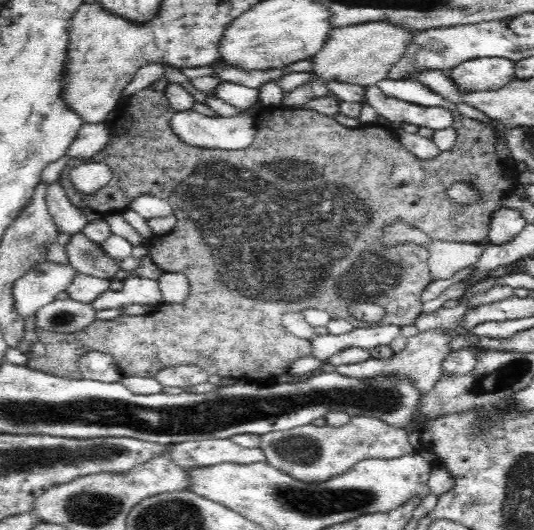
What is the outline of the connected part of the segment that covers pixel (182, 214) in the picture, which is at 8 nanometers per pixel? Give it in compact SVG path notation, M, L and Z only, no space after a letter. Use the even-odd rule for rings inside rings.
M164 77L164 78L162 78L162 79L161 79L161 80L160 80L160 81L158 81L158 82L157 82L157 83L153 83L153 84L151 84L151 85L150 85L150 86L149 86L149 87L147 87L147 88L146 88L146 89L143 89L143 90L142 90L142 91L139 91L139 92L138 92L138 93L135 93L135 95L133 95L133 96L131 96L131 97L130 97L130 98L129 98L129 100L128 100L128 101L126 101L126 102L124 102L124 104L123 104L123 105L122 105L122 106L121 106L121 108L120 108L120 109L119 109L119 112L118 112L118 113L119 113L119 119L117 119L117 121L115 121L115 125L123 125L123 127L111 127L111 132L110 132L110 136L109 136L109 139L108 139L108 143L107 143L107 146L106 146L106 147L105 147L105 148L104 148L104 149L103 149L103 151L101 151L101 152L100 152L100 153L97 153L97 155L93 155L93 158L92 158L92 159L91 159L91 160L90 160L90 159L87 159L87 160L85 160L85 159L70 159L70 161L69 161L69 162L68 162L68 163L67 163L67 166L66 166L66 167L65 167L65 168L63 168L63 171L62 171L62 172L61 172L61 173L60 173L60 177L59 177L59 182L61 182L61 186L63 186L63 189L64 189L64 190L65 190L65 193L66 193L66 194L67 194L67 197L68 197L68 198L69 198L69 199L70 199L70 200L71 200L71 201L72 201L72 202L73 202L73 205L76 205L76 206L77 206L77 207L78 207L78 208L80 208L80 209L83 209L83 208L89 208L89 209L91 209L91 210L92 210L92 211L93 211L93 212L97 212L97 213L99 213L99 214L101 214L101 215L105 215L105 214L106 214L106 213L113 213L113 212L118 212L118 211L124 211L124 210L125 210L125 209L127 209L127 207L128 207L128 205L129 205L129 204L130 204L130 203L131 203L131 202L132 202L132 201L133 201L133 200L134 200L134 199L135 199L135 198L136 198L136 197L139 197L139 195L141 195L141 194L143 194L143 195L147 195L147 194L149 194L149 195L152 195L152 196L155 196L155 197L158 197L158 198L161 198L161 199L164 199L164 200L165 200L165 201L169 201L169 205L171 205L171 207L172 207L172 210L173 210L173 212L174 212L174 217L175 217L175 218L177 218L177 219L178 219L178 222L177 222L177 223L176 223L176 227L175 227L175 229L173 229L173 231L171 231L171 233L167 233L167 234L161 234L161 235L160 235L160 236L159 236L159 237L158 237L158 238L155 238L155 237L151 237L151 238L150 238L150 239L149 239L149 240L147 240L147 241L146 241L146 242L147 242L147 244L148 244L148 254L149 254L149 256L151 256L151 258L153 258L153 263L155 263L155 264L157 264L157 266L159 266L159 268L161 268L161 270L163 270L163 271L164 271L164 272L183 272L183 274L185 274L185 276L187 276L187 280L189 280L189 286L191 286L191 293L189 293L189 295L188 295L188 297L187 297L187 301L185 301L185 303L175 303L175 304L165 304L165 303L163 303L163 302L162 302L162 303L160 303L160 304L159 304L159 305L158 305L158 306L157 306L157 307L156 307L156 308L154 308L154 309L153 309L153 311L152 311L152 312L149 312L149 313L147 313L147 314L143 314L143 315L139 315L139 316L135 316L135 315L127 315L127 314L125 314L125 315L121 315L121 317L117 317L117 319L113 319L113 320L97 320L97 319L96 319L96 320L95 320L95 321L94 321L94 322L93 322L93 323L92 323L92 324L91 324L91 325L89 325L89 327L86 327L86 328L85 328L85 329L82 329L82 330L81 330L81 331L76 331L76 332L75 332L75 333L55 333L55 332L53 332L53 331L45 331L45 330L44 330L44 329L41 329L41 328L39 328L39 327L37 327L37 328L36 328L36 329L35 329L35 331L36 331L36 334L37 334L37 335L38 335L38 338L39 338L39 339L40 339L40 340L41 340L41 343L43 343L43 345L44 345L44 346L45 346L45 347L46 347L46 350L45 350L45 353L44 353L44 354L43 354L43 355L40 355L40 357L37 357L37 358L35 358L35 359L28 359L28 363L27 363L27 364L26 364L26 367L29 367L29 368L31 368L31 369L33 369L33 370L37 370L37 371L44 371L44 372L47 372L47 373L48 373L48 374L51 374L51 375L58 375L58 376L61 376L61 377L64 377L64 378L69 378L69 379L79 379L79 372L80 372L80 368L79 368L79 364L78 364L78 361L79 361L79 360L80 360L80 359L81 359L81 357L86 357L86 356L90 356L90 354L100 354L100 355L102 355L102 354L104 354L104 355L105 355L105 356L108 356L108 357L111 357L111 358L113 358L113 359L114 359L114 361L115 361L115 364L116 364L116 365L117 365L117 368L118 368L118 370L119 370L119 371L120 371L120 372L121 372L121 375L122 375L122 377L123 377L123 378L125 378L125 377L135 377L135 376L139 376L139 377L153 377L153 378L155 378L155 373L157 373L157 371L161 371L161 369L163 369L163 368L167 368L167 367L174 367L174 366L177 366L177 365L182 365L182 364L189 364L189 365L195 365L195 366L197 366L197 367L201 367L201 368L203 368L203 369L205 369L205 371L207 371L207 372L209 372L209 375L213 375L213 374L217 374L217 375L220 375L220 376L222 376L222 377L223 377L223 378L225 378L225 377L228 377L228 376L230 376L230 375L238 375L238 376L240 376L240 378L242 378L242 379L250 379L250 378L252 378L252 377L253 377L253 378L255 378L255 379L258 379L258 380L259 380L259 381L260 381L260 379L262 379L262 378L270 378L270 377L271 377L271 376L273 376L273 375L274 375L274 379L275 379L275 377L276 377L276 376L277 376L277 375L283 375L283 373L287 373L287 372L288 372L288 371L289 371L289 368L291 368L291 363L293 363L293 361L297 361L297 359L302 359L302 358L303 358L303 357L305 357L305 358L306 358L306 359L308 359L308 358L311 358L311 356L312 356L312 353L311 353L311 342L310 342L310 341L309 341L309 339L303 339L303 338L301 338L301 337L297 337L297 336L295 336L295 335L293 335L293 334L292 334L292 333L290 333L290 332L289 332L289 330L288 330L288 329L287 329L287 328L286 328L286 327L284 327L284 326L283 326L283 322L282 322L282 317L283 317L283 315L285 315L285 313L289 313L289 312L299 312L299 311L301 311L301 312L302 312L302 311L303 311L303 310L304 310L304 309L309 309L309 308L315 308L315 309L321 309L321 310L323 310L323 311L326 311L326 312L327 312L327 313L329 313L329 315L330 315L330 316L331 316L331 317L332 317L332 319L345 319L345 321L348 321L348 322L349 322L349 323L351 323L351 324L355 324L355 325L357 325L357 326L362 326L362 325L364 325L364 322L361 322L361 321L358 321L358 320L357 320L357 319L355 319L355 317L353 317L353 315L351 315L351 312L349 312L349 307L351 307L351 303L355 303L355 302L357 302L357 303L376 303L376 304L377 304L377 305L380 305L380 306L381 306L381 307L383 307L383 309L385 309L385 311L386 311L386 314L385 314L385 317L383 317L383 319L380 319L380 320L379 320L379 321L378 321L378 322L377 322L377 323L375 323L375 325L377 325L377 326L382 326L382 325L387 325L387 324L395 324L395 325L398 325L398 326L401 326L401 327L403 327L403 326L406 326L406 325L409 325L409 324L413 324L413 323L414 323L414 321L415 321L415 319L417 319L417 317L419 317L419 312L420 312L420 309L421 309L421 308L422 308L422 303L423 303L423 302L421 302L421 298L420 298L420 293L423 293L423 289L425 289L425 287L427 287L427 285L429 285L429 283L431 283L431 282L432 282L432 281L433 281L433 280L434 280L434 278L433 278L433 274L432 274L432 267L431 267L431 266L430 266L430 265L429 265L429 264L428 264L428 261L429 261L429 250L427 250L427 246L421 246L421 244L415 244L415 242L405 242L405 243L402 243L402 244L401 244L401 243L398 243L398 244L393 244L393 245L392 245L392 246L387 246L387 247L383 247L383 245L381 245L381 243L379 243L379 237L381 237L381 234L383 234L383 233L384 233L384 230L385 230L385 229L386 229L386 226L389 226L389 225L390 225L390 224L395 224L395 223L396 223L396 222L404 222L404 223L407 223L407 224L409 224L409 226L411 226L411 227L413 227L413 228L415 228L415 229L419 229L419 230L421 230L421 232L423 232L423 234L427 234L427 235L428 235L428 236L429 236L429 237L430 237L430 239L432 239L432 240L433 240L433 241L450 241L450 242L463 242L463 243L472 243L472 244L485 244L485 243L488 243L488 242L489 242L489 239L488 239L488 235L489 235L489 234L490 234L490 228L491 228L491 219L492 219L492 215L493 215L493 213L492 213L492 212L493 212L493 211L495 211L495 210L494 210L494 209L495 209L495 208L498 208L498 207L499 207L499 206L500 206L500 201L501 201L501 198L502 198L502 197L503 197L503 195L505 195L505 193L509 193L509 191L512 191L512 190L513 190L513 187L514 187L514 186L515 186L515 185L516 185L516 184L517 184L517 183L516 183L516 181L515 181L515 179L517 179L517 171L516 171L516 170L515 170L515 169L514 169L514 168L513 168L513 165L509 165L509 166L508 166L508 165L504 165L504 163L502 163L502 161L500 161L500 158L499 158L499 157L498 157L498 154L497 154L497 149L498 149L498 139L496 139L496 138L495 138L495 133L494 133L494 131L492 131L492 129L490 129L490 127L488 127L488 126L487 126L487 125L484 125L484 124L483 124L483 123L480 123L480 122L479 122L479 121L476 121L476 120L475 120L475 119L470 119L470 118L469 118L469 117L464 117L464 116L463 116L463 115L461 115L461 113L459 113L459 111L457 111L457 110L456 110L456 111L455 111L455 112L453 112L453 113L452 113L452 115L453 115L453 118L454 118L454 123L453 123L453 126L452 126L452 127L453 127L453 128L454 128L454 130L455 130L455 135L456 135L456 139L457 139L457 141L456 141L456 145L455 145L455 147L453 147L453 149L449 149L449 151L443 151L443 152L441 152L441 153L439 153L439 155L437 155L437 157L435 157L435 159L431 159L431 161L424 161L424 160L423 160L423 159L417 159L417 158L416 158L416 156L415 156L415 155L414 155L414 154L413 154L413 153L412 153L412 152L411 152L411 151L408 151L408 150L407 150L407 149L406 149L406 148L405 148L405 147L404 147L404 146L403 146L403 144L401 144L401 142L399 142L399 138L398 138L398 136L397 136L397 135L395 135L395 133L393 133L393 131L392 131L392 129L390 129L390 128L389 128L389 127L388 127L388 126L386 126L386 125L360 125L360 126L359 126L359 127L357 127L357 128L349 128L349 127L344 127L344 126L343 126L343 125L340 125L340 124L339 124L339 123L338 123L338 122L337 122L337 121L336 121L336 120L335 120L335 119L334 119L334 117L329 117L329 116L327 116L327 115L322 115L322 114L321 114L321 113L318 113L318 112L317 112L317 111L314 111L314 110L313 110L313 109L307 109L307 108L298 108L298 109L289 109L289 110L287 110L287 109L286 109L286 108L279 108L279 107L266 107L266 108L263 108L263 109L262 109L262 111L261 111L261 113L259 113L259 115L256 115L256 117L255 117L255 119L256 119L256 127L257 127L257 132L256 132L256 133L255 133L255 137L254 137L254 143L253 143L253 144L252 144L252 145L251 145L251 146L250 146L250 147L247 147L247 148L246 148L246 149L239 149L239 150L223 150L223 149L201 149L201 148L199 148L199 147L193 147L193 146L191 146L191 145L187 145L187 144L185 144L185 142L183 142L183 141L182 141L182 139L181 139L181 138L180 138L180 137L179 137L179 136L178 136L178 135L177 135L177 134L175 134L175 132L173 132L173 130L171 130L171 127L170 127L170 125L171 125L171 118L172 118L172 117L173 117L173 115L174 115L174 114L175 114L175 113L176 113L176 112L175 112L175 111L174 111L174 110L173 110L173 107L172 107L172 106L171 106L171 105L170 105L170 103L169 103L169 102L168 102L168 100L167 100L167 97L166 97L166 88L167 88L167 84L168 84L168 81L167 81L167 79L166 79L166 78L165 78L165 77ZM161 157L162 157L162 158L166 158L166 157L169 157L169 173L162 173L162 172L160 172L160 173L157 173L157 167L151 167L151 169L149 169L149 171L151 171L151 172L149 172L149 173L140 173L140 172L139 172L139 171L147 171L147 169L141 169L141 167L143 167L143 166L144 166L144 165L143 165L143 163L144 163L144 162L145 162L145 161L149 161L149 158L151 158L151 160L156 160L156 161L155 161L155 162L156 162L156 163L159 163L159 162L160 162L160 158L161 158ZM90 161L92 161L92 162L95 162L95 163L105 163L105 164L106 164L106 165L109 165L109 168L111 168L111 173L112 173L112 179L111 179L111 181L109 181L109 183L108 183L108 184L107 184L107 185L105 185L105 187L102 187L102 188L101 188L101 189L99 189L99 191L96 191L96 192L95 192L95 193L88 193L88 195L87 195L87 196L86 196L86 197L80 197L80 196L78 196L78 194L77 194L77 191L76 191L76 189L75 189L75 186L73 186L73 184L72 184L72 183L70 183L70 170L72 170L72 169L73 169L73 168L75 168L75 167L79 167L79 165L84 165L84 164L85 164L85 163L86 163L86 162L90 162ZM455 182L469 182L469 184L471 184L471 186L473 186L473 188L475 188L475 189L476 189L476 190L479 190L479 200L478 200L478 203L473 203L473 205L460 205L460 204L459 204L459 203L457 203L457 204L456 204L456 205L452 205L452 202L451 202L451 201L450 201L450 200L449 200L449 199L448 199L448 197L447 197L447 196L446 196L446 189L447 189L447 188L448 188L448 187L449 187L449 186L450 186L450 185L451 185L451 184L452 184L452 183L455 183Z

